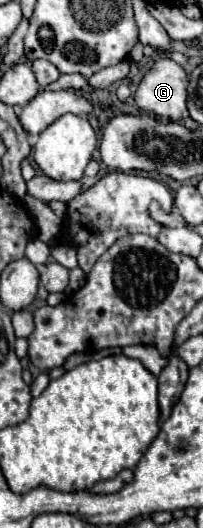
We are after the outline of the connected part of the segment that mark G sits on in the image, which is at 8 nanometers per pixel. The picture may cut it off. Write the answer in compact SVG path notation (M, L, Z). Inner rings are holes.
M162 57L144 73L134 93L136 107L160 121L180 121L186 109L186 85L186 71L170 57Z

